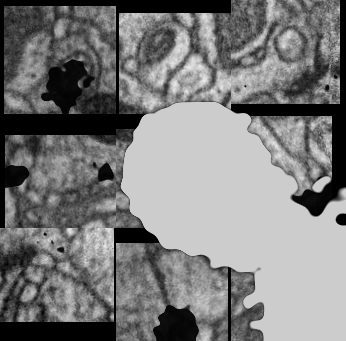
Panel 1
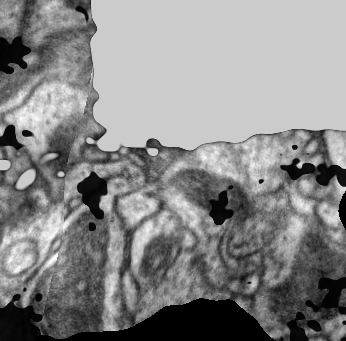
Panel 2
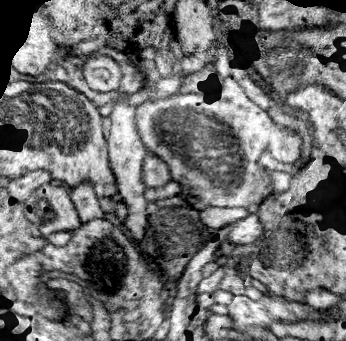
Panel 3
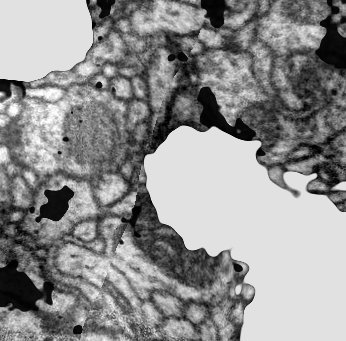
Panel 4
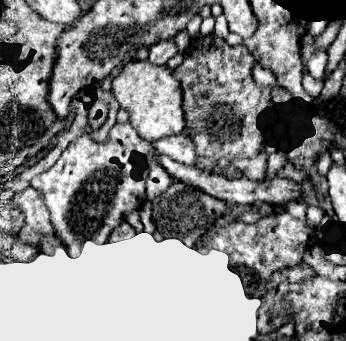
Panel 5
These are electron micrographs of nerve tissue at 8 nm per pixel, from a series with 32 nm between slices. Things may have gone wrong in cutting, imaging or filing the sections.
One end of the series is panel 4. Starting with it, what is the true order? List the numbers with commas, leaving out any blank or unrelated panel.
4, 3, 5, 2, 1

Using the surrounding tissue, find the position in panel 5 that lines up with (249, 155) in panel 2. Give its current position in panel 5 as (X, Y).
(265, 237)

